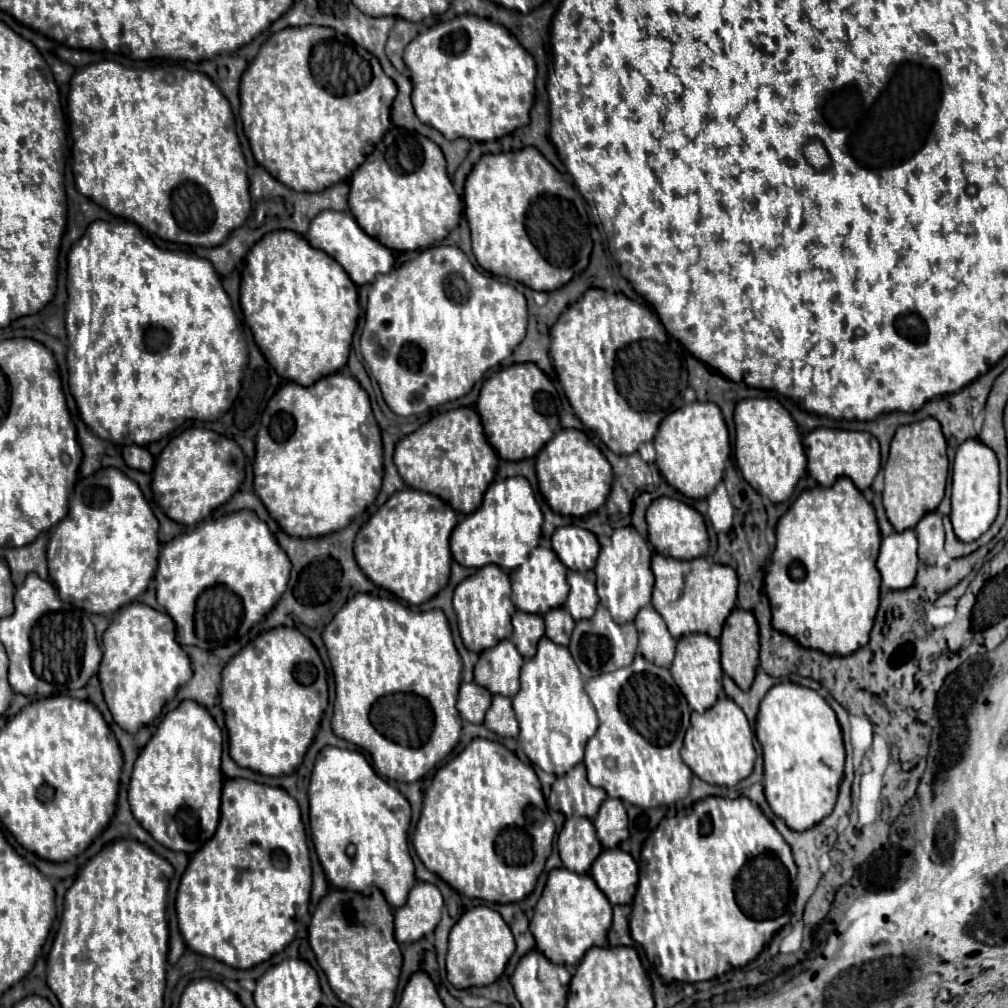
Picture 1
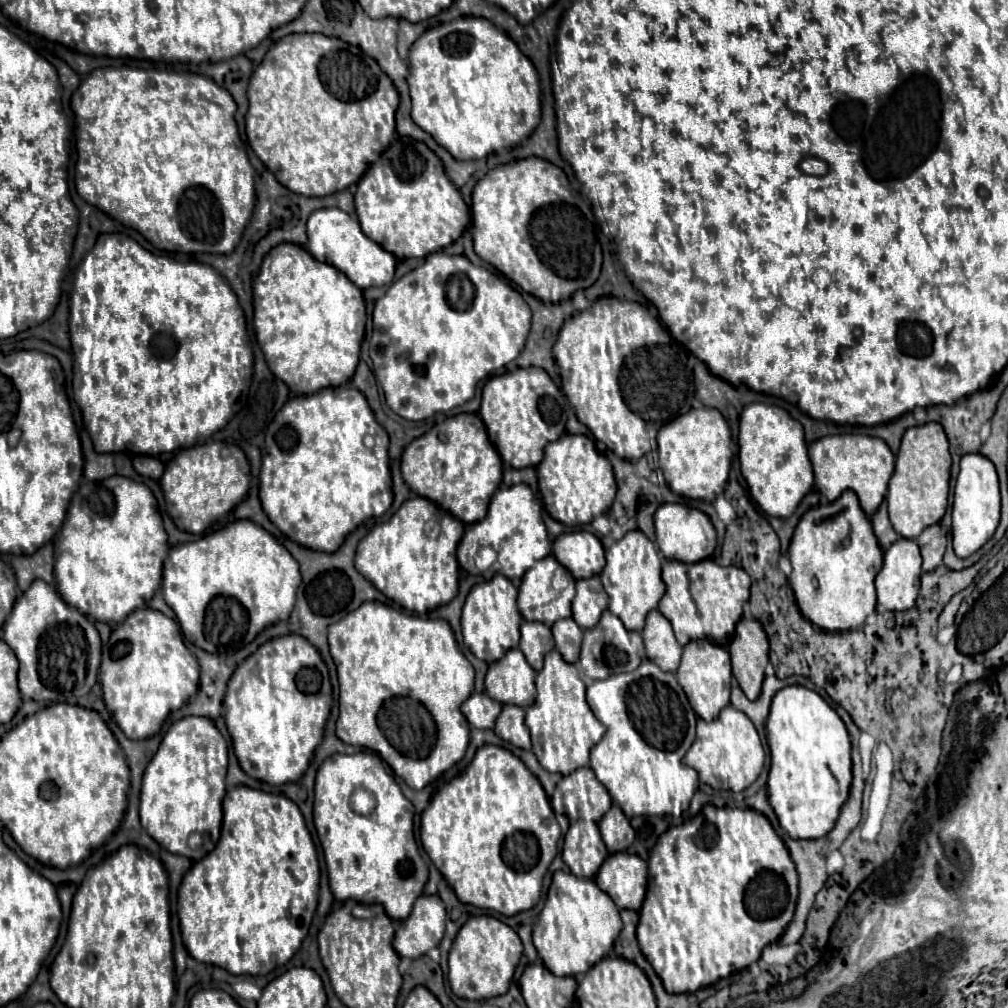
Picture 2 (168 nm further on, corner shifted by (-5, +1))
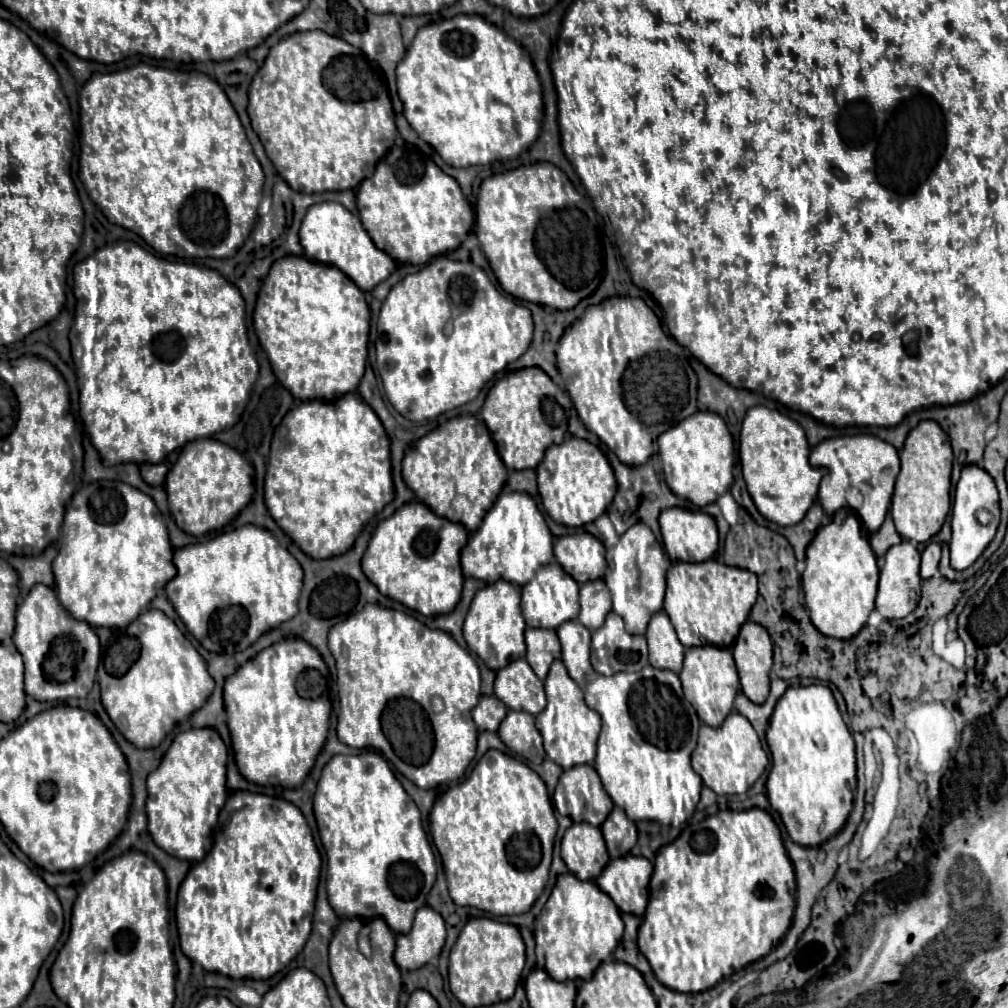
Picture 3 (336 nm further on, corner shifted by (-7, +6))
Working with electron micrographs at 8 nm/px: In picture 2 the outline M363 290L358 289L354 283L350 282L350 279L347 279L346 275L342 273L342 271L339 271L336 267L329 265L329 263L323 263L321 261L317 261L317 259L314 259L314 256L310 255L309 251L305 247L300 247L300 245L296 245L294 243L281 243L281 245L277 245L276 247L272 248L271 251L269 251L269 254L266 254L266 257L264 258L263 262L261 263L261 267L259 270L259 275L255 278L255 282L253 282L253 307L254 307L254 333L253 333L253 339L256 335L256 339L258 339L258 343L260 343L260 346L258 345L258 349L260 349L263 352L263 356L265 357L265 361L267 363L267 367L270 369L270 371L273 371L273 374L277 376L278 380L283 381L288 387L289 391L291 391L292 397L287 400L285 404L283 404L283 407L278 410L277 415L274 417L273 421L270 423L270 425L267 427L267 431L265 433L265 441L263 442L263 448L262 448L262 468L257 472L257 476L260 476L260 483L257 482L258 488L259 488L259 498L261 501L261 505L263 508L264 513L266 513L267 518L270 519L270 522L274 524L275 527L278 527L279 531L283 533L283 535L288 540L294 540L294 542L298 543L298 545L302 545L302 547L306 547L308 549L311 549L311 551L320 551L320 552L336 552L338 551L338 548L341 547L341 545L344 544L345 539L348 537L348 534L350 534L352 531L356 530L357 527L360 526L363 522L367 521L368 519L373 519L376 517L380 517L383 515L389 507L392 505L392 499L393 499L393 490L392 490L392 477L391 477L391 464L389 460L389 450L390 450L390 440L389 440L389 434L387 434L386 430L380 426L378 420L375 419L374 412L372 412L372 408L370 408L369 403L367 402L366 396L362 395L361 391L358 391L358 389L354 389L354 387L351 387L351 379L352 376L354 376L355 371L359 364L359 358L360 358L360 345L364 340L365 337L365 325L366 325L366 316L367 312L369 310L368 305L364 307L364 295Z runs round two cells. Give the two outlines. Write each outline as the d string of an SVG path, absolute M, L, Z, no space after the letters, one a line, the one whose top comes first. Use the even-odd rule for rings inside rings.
M281 243L266 254L259 275L253 282L254 333L258 349L263 352L267 367L283 381L292 396L311 395L351 382L359 364L360 345L365 337L368 305L364 307L363 290L358 289L336 267L314 259L305 247Z
M347 384L341 387L331 387L321 389L321 391L311 393L311 395L292 396L287 400L283 407L278 410L277 415L267 427L265 433L265 441L262 448L262 468L257 472L260 476L260 483L257 482L259 488L259 498L264 513L270 522L278 527L279 531L288 540L294 540L298 545L311 549L311 551L320 552L336 552L345 539L352 531L356 530L363 522L383 515L392 505L393 490L391 477L391 464L389 460L390 440L389 434L380 426L378 420L375 419L374 412L367 402L366 396L361 391Z

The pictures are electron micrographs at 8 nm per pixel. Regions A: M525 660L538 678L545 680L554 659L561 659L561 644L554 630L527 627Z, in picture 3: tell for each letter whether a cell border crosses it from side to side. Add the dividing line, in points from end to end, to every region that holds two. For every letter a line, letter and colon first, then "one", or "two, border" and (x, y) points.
A: one

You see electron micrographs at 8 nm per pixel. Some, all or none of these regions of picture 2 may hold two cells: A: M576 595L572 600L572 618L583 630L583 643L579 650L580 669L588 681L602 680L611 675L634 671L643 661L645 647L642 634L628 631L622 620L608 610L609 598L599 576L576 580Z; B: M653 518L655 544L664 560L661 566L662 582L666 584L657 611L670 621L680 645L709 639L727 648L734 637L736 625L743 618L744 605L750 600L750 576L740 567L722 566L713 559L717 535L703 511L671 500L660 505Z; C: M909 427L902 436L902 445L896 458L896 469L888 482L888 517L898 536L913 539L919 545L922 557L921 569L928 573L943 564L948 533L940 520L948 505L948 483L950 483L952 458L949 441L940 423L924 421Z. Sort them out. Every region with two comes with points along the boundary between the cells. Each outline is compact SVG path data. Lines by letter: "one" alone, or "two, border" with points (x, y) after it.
A: two, border (607, 610), (602, 613), (597, 623), (583, 630)
B: two, border (712, 558), (703, 558), (698, 562), (680, 562), (667, 559), (664, 561)
C: two, border (939, 524), (934, 523), (927, 526), (916, 540)

